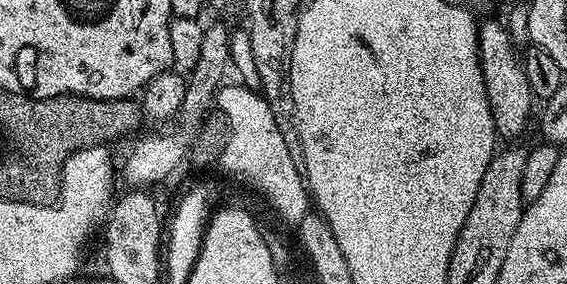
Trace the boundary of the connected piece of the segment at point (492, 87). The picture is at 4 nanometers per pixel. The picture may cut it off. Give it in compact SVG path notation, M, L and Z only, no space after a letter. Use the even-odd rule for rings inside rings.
M491 20L479 27L479 61L482 64L482 78L486 84L486 97L489 99L490 113L496 135L500 138L517 138L525 130L531 114L531 104L535 97L531 93L522 59L511 37L510 31Z

